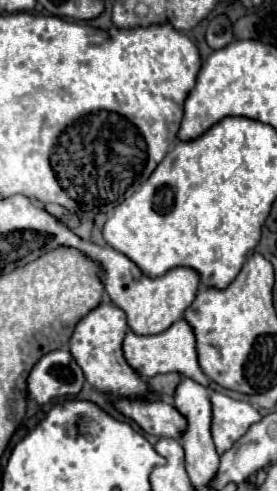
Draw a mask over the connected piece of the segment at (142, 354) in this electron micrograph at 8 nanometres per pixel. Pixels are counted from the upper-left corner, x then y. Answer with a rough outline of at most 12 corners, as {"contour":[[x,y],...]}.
{"contour":[[184,319],[158,335],[128,331],[122,349],[144,379],[182,373],[208,387]]}

